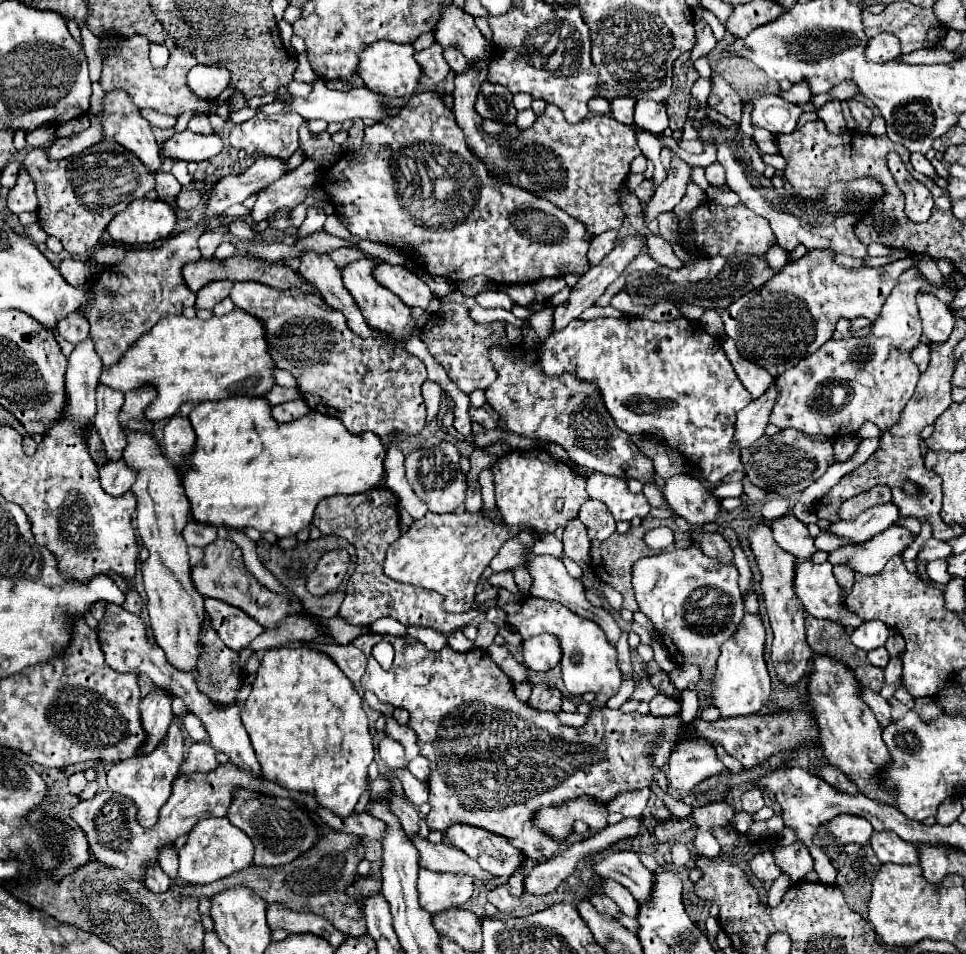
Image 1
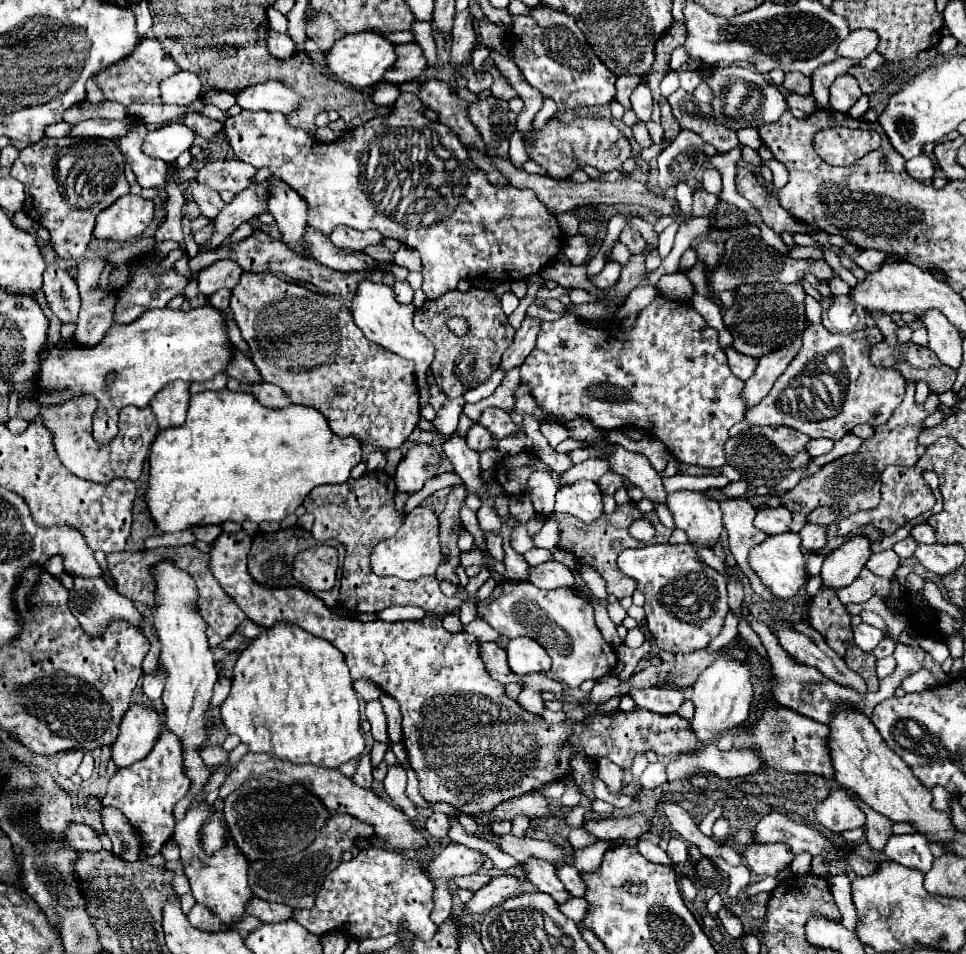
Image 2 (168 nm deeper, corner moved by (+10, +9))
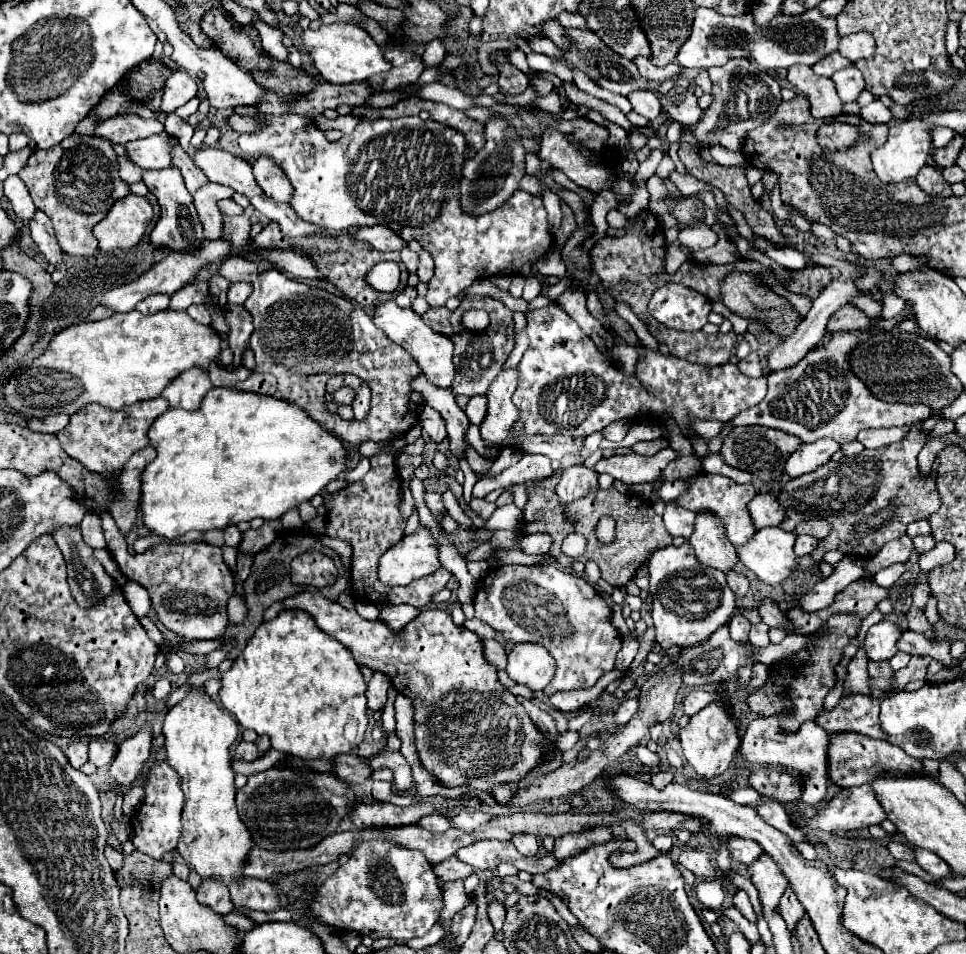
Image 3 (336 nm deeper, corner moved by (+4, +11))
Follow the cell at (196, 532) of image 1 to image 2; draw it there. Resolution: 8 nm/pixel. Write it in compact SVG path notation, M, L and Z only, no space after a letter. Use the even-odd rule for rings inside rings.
M198 526L198 528L192 528L192 532L196 534L198 540L212 544L222 534L222 526Z

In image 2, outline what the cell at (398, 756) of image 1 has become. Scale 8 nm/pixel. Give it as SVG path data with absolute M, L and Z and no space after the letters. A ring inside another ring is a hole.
M370 700L366 704L366 710L364 712L366 712L366 718L372 724L372 732L370 734L374 736L374 740L382 740L382 742L390 744L388 732L386 732L386 716L384 716L384 710L382 710L380 700Z

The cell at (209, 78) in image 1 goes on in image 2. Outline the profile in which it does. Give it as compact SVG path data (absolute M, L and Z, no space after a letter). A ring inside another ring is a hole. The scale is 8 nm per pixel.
M178 72L160 84L162 104L192 104L202 92L202 82L192 72Z

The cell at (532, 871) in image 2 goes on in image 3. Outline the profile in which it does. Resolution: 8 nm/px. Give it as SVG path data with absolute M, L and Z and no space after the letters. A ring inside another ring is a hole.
M516 836L512 840L512 844L516 846L516 850L522 856L536 856L536 852L538 852L538 838L536 836Z

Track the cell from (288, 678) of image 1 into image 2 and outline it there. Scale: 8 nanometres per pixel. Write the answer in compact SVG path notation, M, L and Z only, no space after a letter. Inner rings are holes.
M288 622L262 632L238 656L232 672L232 688L220 712L226 730L236 732L250 752L268 752L294 764L316 764L324 768L338 768L342 762L364 752L358 698L344 656L328 640L316 638Z

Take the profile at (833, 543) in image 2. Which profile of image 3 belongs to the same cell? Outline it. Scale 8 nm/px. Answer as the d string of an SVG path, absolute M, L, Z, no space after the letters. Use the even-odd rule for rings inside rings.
M914 422L910 426L910 432L894 444L876 448L876 450L862 450L856 456L844 456L842 460L820 466L818 470L792 478L786 482L778 494L778 502L786 508L786 520L782 522L782 530L794 532L796 526L804 520L810 520L810 516L826 516L832 524L832 532L818 542L818 548L810 554L816 562L822 560L822 556L828 550L840 550L844 552L856 552L858 556L864 556L870 560L870 556L876 556L878 550L890 542L898 540L906 534L906 526L910 522L928 518L932 512L936 512L942 506L936 482L932 476L922 476L918 468L918 452L922 450L922 444L926 442L928 432L922 430L922 422ZM890 502L898 504L898 514L894 516L892 524L884 530L858 536L854 538L852 526L862 520L862 516L874 514L888 506Z

